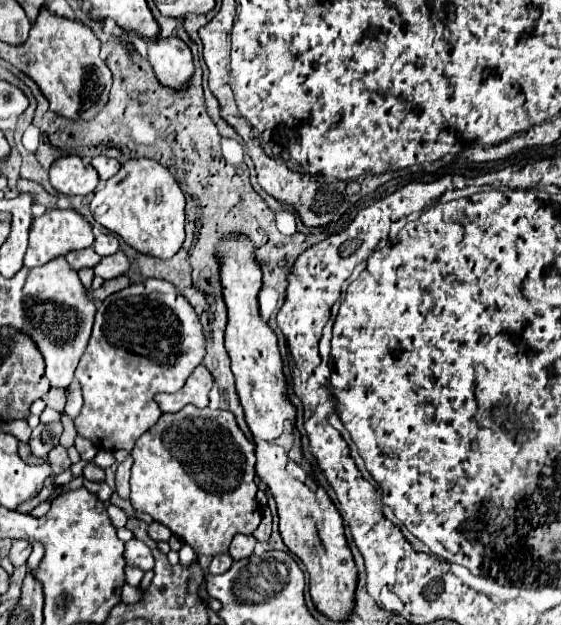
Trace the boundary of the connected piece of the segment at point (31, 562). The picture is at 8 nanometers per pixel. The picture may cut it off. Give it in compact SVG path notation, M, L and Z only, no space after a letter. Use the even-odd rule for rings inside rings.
M32 541L30 544L32 545L32 553L27 560L27 565L31 570L36 570L44 556L44 548L38 541Z

